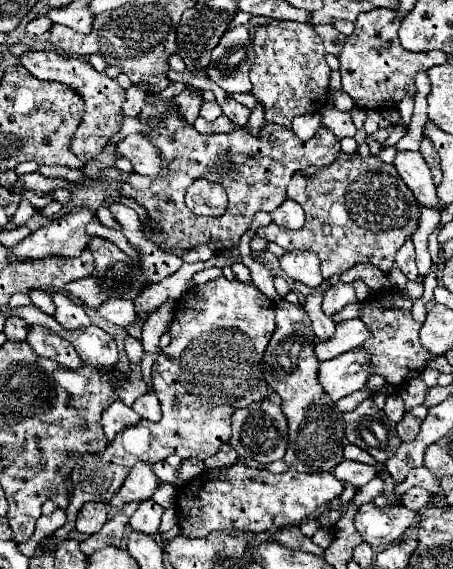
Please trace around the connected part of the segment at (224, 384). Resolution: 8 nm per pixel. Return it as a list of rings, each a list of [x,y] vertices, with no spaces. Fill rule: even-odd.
[[[218,277],[190,287],[174,309],[174,319],[168,327],[172,341],[160,351],[152,367],[152,391],[160,399],[162,419],[158,423],[142,419],[138,425],[118,433],[102,453],[78,459],[70,473],[74,497],[66,507],[68,519],[56,531],[56,537],[68,537],[84,503],[108,503],[138,461],[158,463],[168,455],[204,461],[216,455],[230,441],[232,413],[268,395],[268,385],[262,377],[262,357],[274,327],[274,303],[252,283]]]

